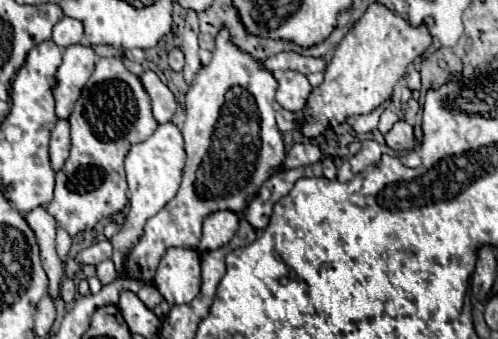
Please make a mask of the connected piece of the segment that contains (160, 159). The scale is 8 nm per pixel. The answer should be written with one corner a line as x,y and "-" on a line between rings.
160,124
158,130
144,142
134,144
126,156
126,176
130,186
130,212
124,218
124,224
116,236
112,236
113,256
112,260
119,279
126,278
124,262
126,262
126,248
142,236
142,228
146,220
154,214
158,214
168,200
174,198
178,192
178,184
182,182
182,168
186,164
186,152
184,152
184,140
182,132
172,124

